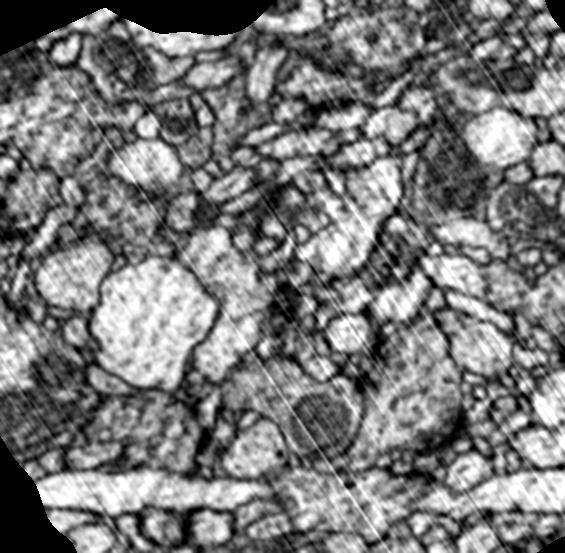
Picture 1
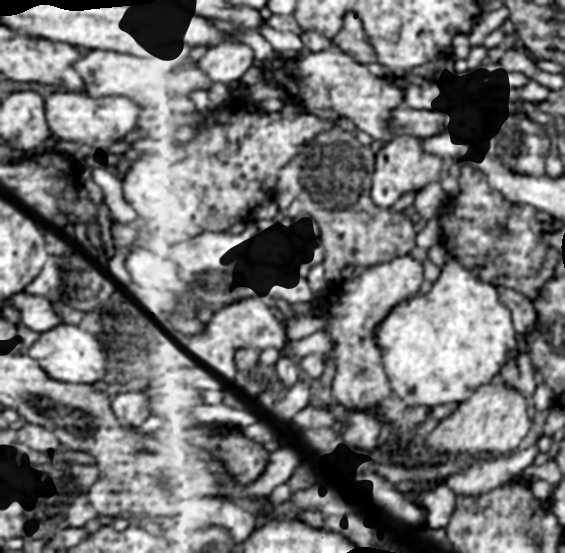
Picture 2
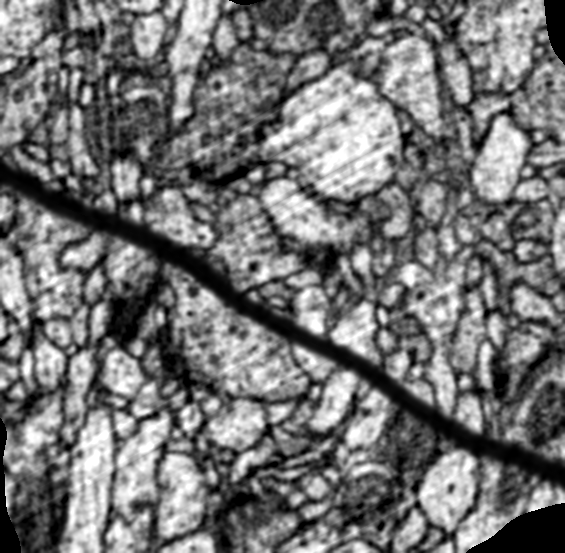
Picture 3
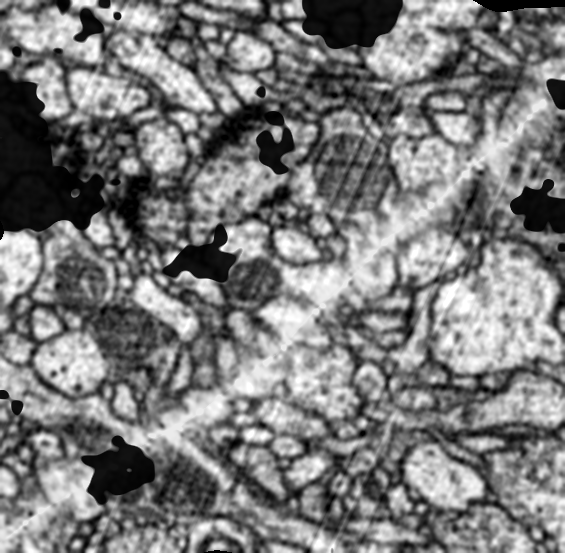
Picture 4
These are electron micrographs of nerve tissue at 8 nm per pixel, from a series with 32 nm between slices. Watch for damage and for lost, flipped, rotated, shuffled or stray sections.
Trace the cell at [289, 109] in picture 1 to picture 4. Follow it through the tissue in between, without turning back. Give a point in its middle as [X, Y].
[286, 446]

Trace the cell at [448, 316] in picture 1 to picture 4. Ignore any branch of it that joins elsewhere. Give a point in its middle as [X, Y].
[162, 148]

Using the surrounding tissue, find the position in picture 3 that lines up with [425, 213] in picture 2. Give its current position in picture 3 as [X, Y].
[216, 194]

